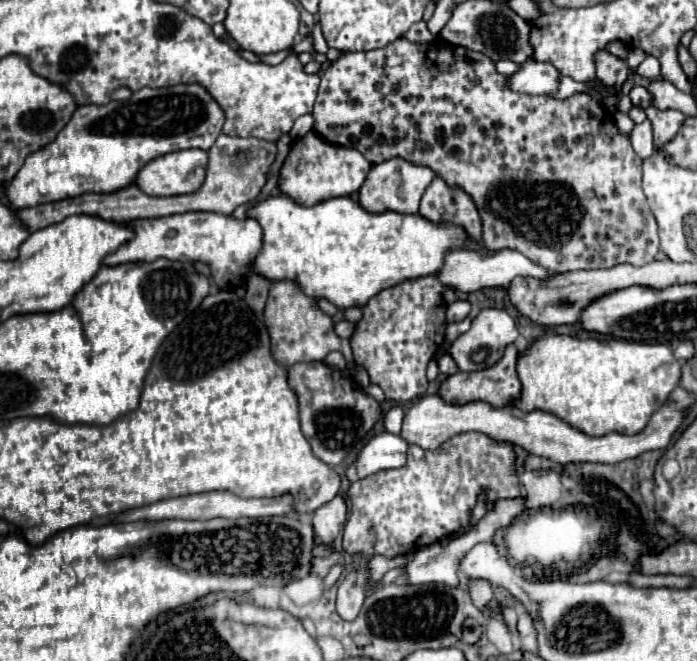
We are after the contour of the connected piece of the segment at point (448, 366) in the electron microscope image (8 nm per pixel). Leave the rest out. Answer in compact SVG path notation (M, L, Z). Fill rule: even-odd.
M444 352L442 356L437 358L438 366L440 366L440 372L444 374L444 376L450 376L450 374L454 374L454 372L458 372L458 366L456 366L456 362L450 358L450 354L448 352Z

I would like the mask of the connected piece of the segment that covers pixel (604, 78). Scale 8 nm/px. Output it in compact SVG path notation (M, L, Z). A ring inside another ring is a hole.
M606 50L598 52L598 56L596 56L596 78L598 78L604 86L618 90L618 88L628 80L630 72L632 72L632 70L628 68L628 64L626 64L624 60L612 56L612 54L606 52Z

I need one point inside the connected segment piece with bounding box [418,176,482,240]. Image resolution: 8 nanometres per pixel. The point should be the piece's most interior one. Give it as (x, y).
(440, 204)

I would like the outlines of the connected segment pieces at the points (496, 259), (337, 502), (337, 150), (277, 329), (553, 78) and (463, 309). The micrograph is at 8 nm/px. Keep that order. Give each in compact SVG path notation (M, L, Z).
M452 248L450 252L446 252L444 258L444 266L438 272L438 280L446 286L452 286L454 290L462 290L462 292L476 292L480 288L508 288L510 280L516 276L534 276L534 278L546 278L552 272L548 272L546 268L530 262L526 256L522 256L516 250L502 250L496 254L480 254L476 250L470 248Z
M334 498L330 504L324 504L314 512L314 534L322 546L332 548L336 538L342 534L346 524L346 502L342 498Z
M308 132L300 140L296 138L292 142L292 148L280 170L278 186L298 204L314 206L326 198L356 194L364 184L370 168L372 164L366 162L366 158L358 150L342 148L338 144L326 144L326 140L322 140L318 134Z
M274 282L268 294L268 302L264 308L264 322L270 332L272 356L282 366L292 366L298 362L314 362L324 360L326 354L338 350L344 354L348 362L352 362L352 350L348 340L342 340L334 334L332 318L316 308L316 300L308 298L300 292L294 282Z
M528 60L512 78L512 88L526 94L554 94L560 86L560 72L546 62Z
M456 300L454 304L448 304L446 308L446 318L448 322L460 322L470 314L470 304L464 300Z

